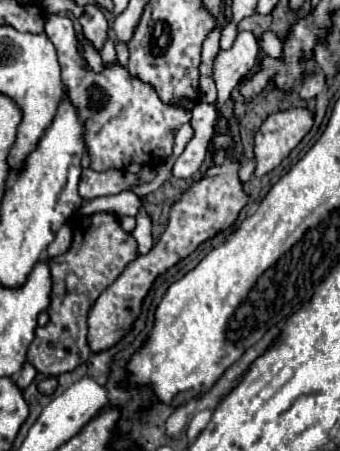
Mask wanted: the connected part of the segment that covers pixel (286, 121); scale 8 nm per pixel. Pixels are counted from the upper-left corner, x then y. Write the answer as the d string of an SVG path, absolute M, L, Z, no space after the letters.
M290 108L270 114L256 134L256 176L264 176L298 146L298 142L310 132L314 114L308 108Z

